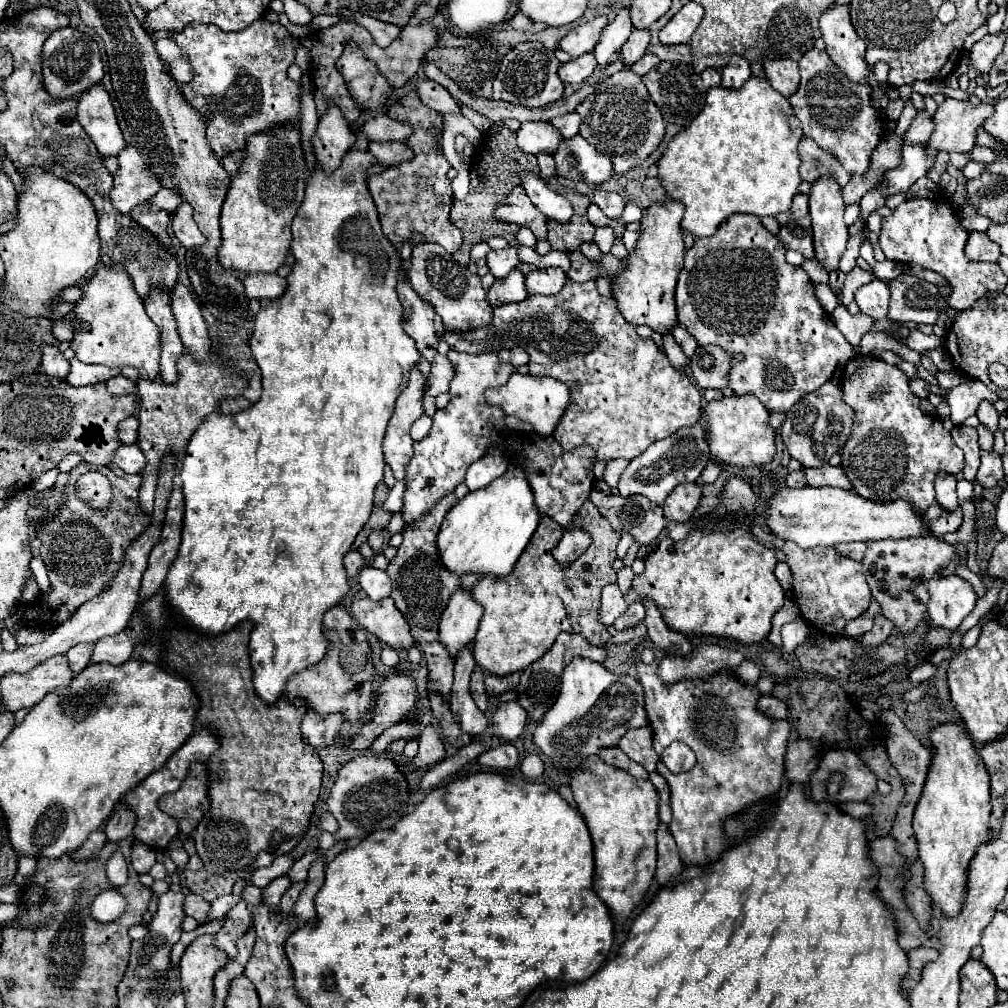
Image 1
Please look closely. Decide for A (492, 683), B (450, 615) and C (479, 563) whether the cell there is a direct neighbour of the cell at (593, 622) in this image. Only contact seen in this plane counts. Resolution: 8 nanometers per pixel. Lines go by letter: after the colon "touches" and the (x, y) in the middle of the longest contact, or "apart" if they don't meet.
A: touches (503, 674)
B: touches (480, 617)
C: touches (518, 557)

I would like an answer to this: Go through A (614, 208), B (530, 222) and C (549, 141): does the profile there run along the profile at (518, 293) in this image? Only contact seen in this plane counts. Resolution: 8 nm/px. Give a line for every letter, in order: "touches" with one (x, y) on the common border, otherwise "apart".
A: apart
B: apart
C: apart

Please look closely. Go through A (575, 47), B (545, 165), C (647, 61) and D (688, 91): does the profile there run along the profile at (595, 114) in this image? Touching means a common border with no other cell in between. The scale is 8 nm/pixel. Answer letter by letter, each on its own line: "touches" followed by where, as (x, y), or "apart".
A: apart
B: apart
C: touches (635, 72)
D: touches (652, 100)

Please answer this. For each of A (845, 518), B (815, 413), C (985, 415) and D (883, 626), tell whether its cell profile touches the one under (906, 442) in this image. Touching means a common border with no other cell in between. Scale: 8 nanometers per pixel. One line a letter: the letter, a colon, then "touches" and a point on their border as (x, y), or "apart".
A: touches (888, 500)
B: touches (848, 406)
C: apart
D: apart

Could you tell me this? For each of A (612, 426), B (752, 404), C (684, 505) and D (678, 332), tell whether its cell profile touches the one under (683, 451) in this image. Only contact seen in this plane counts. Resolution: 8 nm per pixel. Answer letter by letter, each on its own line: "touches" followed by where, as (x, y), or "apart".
A: touches (663, 438)
B: touches (708, 443)
C: touches (676, 487)
D: apart

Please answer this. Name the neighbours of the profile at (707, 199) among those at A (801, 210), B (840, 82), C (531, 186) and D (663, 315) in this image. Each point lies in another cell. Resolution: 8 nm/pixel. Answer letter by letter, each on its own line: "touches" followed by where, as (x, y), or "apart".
A: touches (792, 200)
B: touches (796, 116)
C: apart
D: touches (683, 212)

